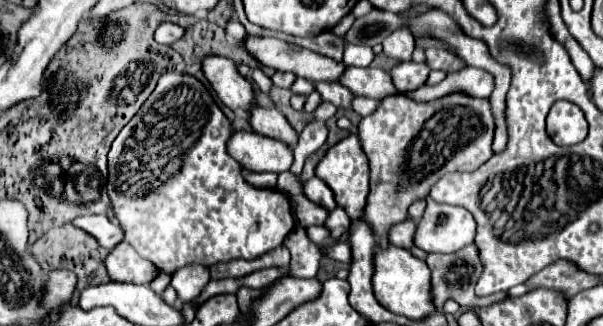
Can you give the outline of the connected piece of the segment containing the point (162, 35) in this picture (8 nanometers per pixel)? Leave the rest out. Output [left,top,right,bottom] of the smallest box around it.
[155,22,183,44]

